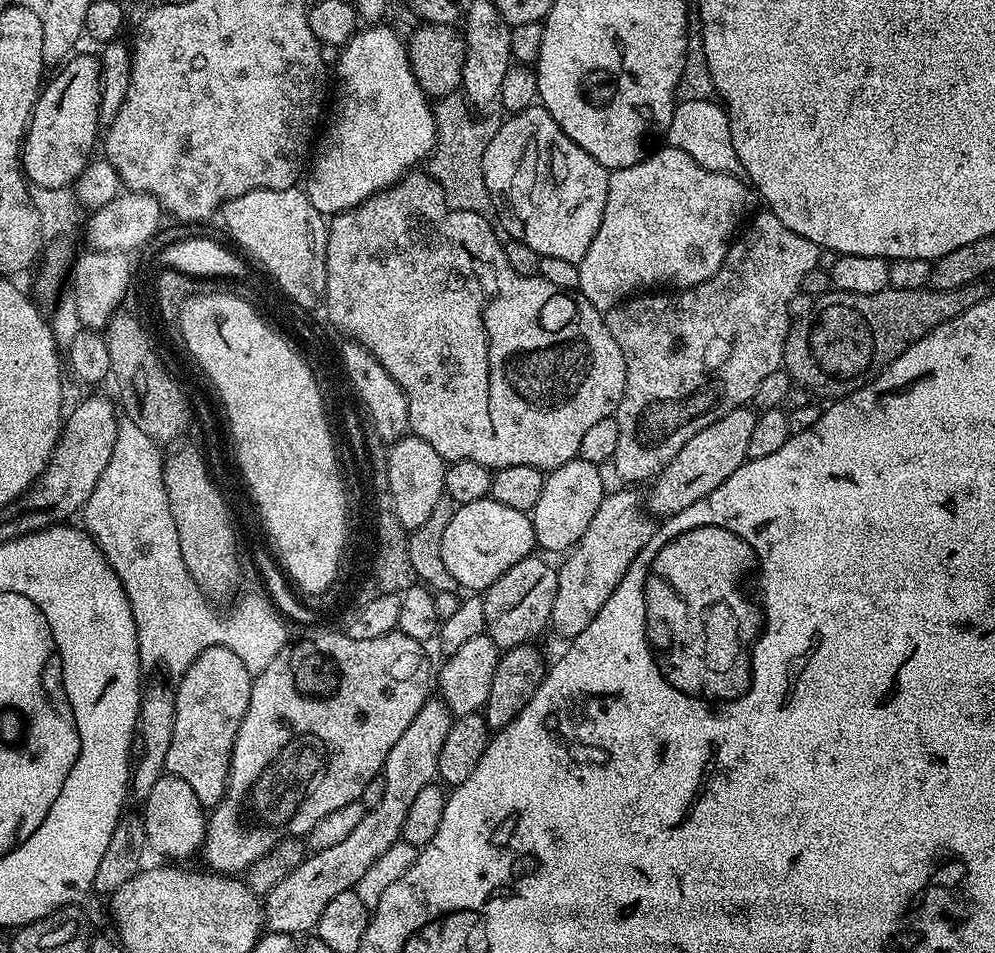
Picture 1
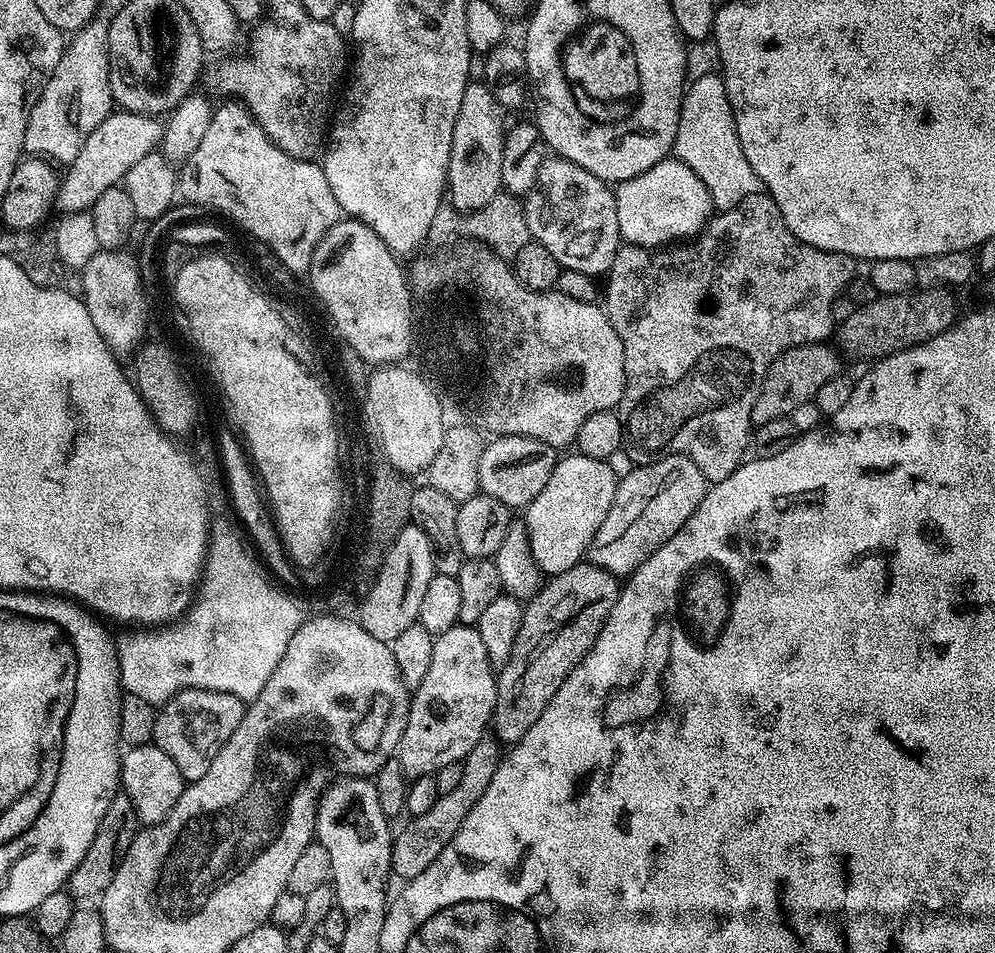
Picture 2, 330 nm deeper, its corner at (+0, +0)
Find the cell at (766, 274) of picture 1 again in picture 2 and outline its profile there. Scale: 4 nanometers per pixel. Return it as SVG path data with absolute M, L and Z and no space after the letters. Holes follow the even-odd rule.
M763 190L750 194L750 198L738 202L738 206L717 211L695 237L687 242L659 247L621 243L620 249L614 254L612 269L606 274L608 285L605 283L602 288L602 307L607 312L614 330L618 330L618 338L622 338L626 382L618 415L624 427L622 447L626 454L630 454L633 465L653 464L664 456L689 456L698 466L698 470L702 470L705 480L715 482L722 478L730 478L736 467L744 463L749 451L754 427L754 404L758 402L758 394L762 390L762 382L770 366L787 348L818 344L827 341L831 332L833 335L832 307L848 285L857 279L856 267L858 261L855 256L818 250L797 238L786 226L782 210L778 210L774 198Z

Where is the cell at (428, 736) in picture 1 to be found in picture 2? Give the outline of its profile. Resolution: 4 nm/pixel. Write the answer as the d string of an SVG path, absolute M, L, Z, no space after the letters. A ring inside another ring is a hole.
M459 623L433 639L430 670L426 670L426 678L422 678L420 685L411 693L406 730L402 730L400 739L398 759L405 776L430 776L441 768L461 763L470 750L485 739L492 723L492 712L496 709L496 677L497 673L486 654L486 645L482 643L482 634L478 634L474 626Z

